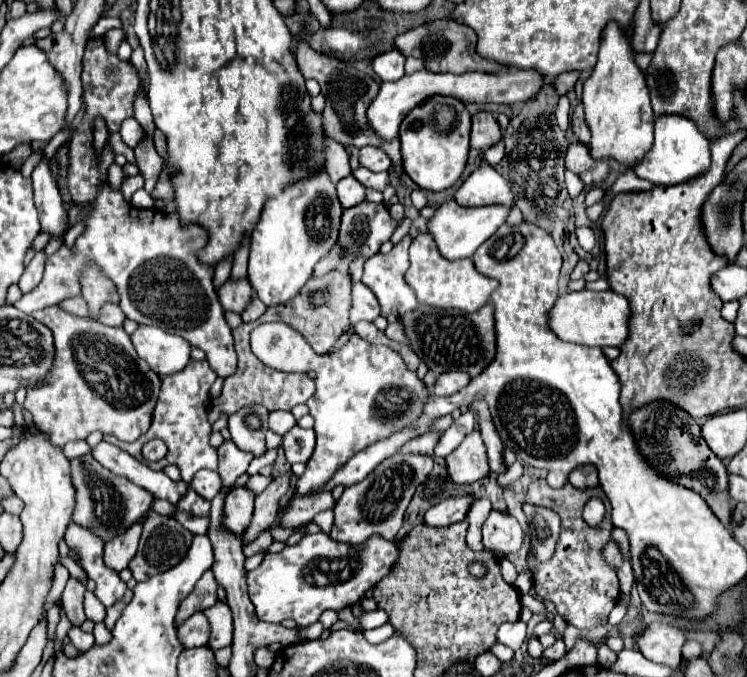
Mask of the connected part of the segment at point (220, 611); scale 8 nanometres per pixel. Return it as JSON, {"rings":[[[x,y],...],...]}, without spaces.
{"rings":[[[221,601],[216,602],[210,610],[204,610],[204,614],[210,618],[210,650],[220,650],[230,646],[233,640],[233,614],[230,607]]]}

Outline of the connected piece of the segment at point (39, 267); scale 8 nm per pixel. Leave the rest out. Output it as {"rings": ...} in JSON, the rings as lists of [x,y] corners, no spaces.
{"rings":[[[44,250],[42,252],[36,252],[36,256],[32,258],[32,262],[26,266],[18,286],[22,292],[30,292],[34,290],[34,286],[38,286],[38,282],[42,280],[42,272],[44,272],[44,264],[46,264],[46,254]]]}

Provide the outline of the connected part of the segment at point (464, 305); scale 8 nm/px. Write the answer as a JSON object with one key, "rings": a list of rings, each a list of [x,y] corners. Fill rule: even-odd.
{"rings":[[[418,234],[410,246],[410,268],[406,272],[406,282],[418,296],[420,304],[434,306],[434,308],[456,308],[464,312],[480,310],[488,300],[490,294],[498,288],[498,282],[478,274],[474,262],[466,260],[446,260],[438,254],[438,248],[430,234]]]}

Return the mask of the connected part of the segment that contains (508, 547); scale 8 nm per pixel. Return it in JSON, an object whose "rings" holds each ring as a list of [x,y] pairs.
{"rings":[[[492,510],[486,522],[490,524],[484,524],[482,530],[484,530],[486,544],[490,538],[490,550],[496,550],[502,556],[508,556],[522,548],[524,530],[512,514],[502,514],[500,510]]]}

